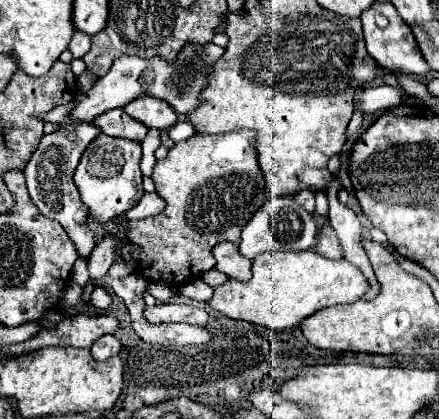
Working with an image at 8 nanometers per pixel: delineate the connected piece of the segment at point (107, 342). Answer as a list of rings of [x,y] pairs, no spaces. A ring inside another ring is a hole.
[[[102,335],[92,343],[90,351],[96,361],[106,361],[106,359],[118,355],[120,349],[122,349],[122,343],[114,335]]]

